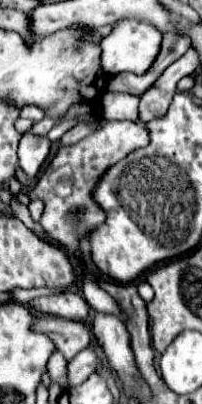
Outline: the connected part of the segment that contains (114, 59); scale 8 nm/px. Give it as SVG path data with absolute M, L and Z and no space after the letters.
M121 20L101 42L103 70L109 74L145 74L161 50L161 36L163 34L157 28L151 28L151 24Z

